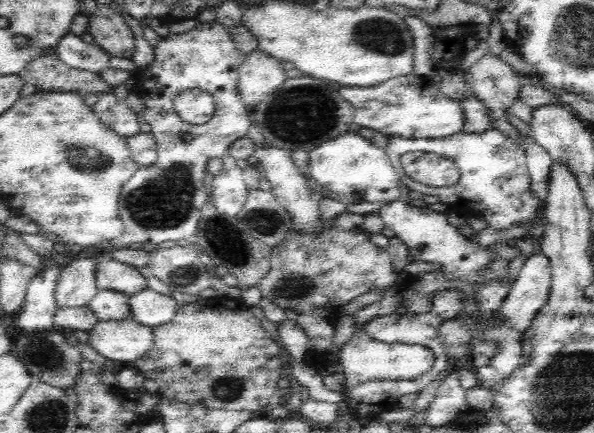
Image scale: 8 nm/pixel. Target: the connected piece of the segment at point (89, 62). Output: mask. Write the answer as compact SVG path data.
M71 32L65 33L63 38L58 40L55 53L59 55L67 66L87 70L91 73L103 73L111 67L111 56L95 42L87 43Z

